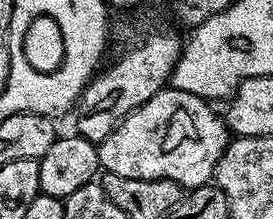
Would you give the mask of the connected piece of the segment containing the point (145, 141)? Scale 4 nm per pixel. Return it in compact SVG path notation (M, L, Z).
M167 86L155 96L148 98L134 112L128 115L98 145L98 163L103 173L120 174L120 178L148 178L149 180L171 180L181 184L183 189L201 188L214 179L214 171L224 154L232 136L221 115L213 112L211 105L196 94Z

